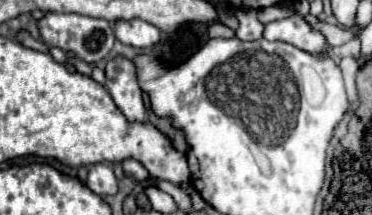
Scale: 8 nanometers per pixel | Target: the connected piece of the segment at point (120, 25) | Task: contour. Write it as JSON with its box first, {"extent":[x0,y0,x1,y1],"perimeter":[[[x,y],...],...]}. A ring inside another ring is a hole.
{"extent":[114,19,160,49],"perimeter":[[[128,19],[128,21],[116,21],[114,25],[116,39],[124,45],[132,45],[138,49],[154,47],[160,39],[160,29],[154,25],[142,21],[142,19]]]}

